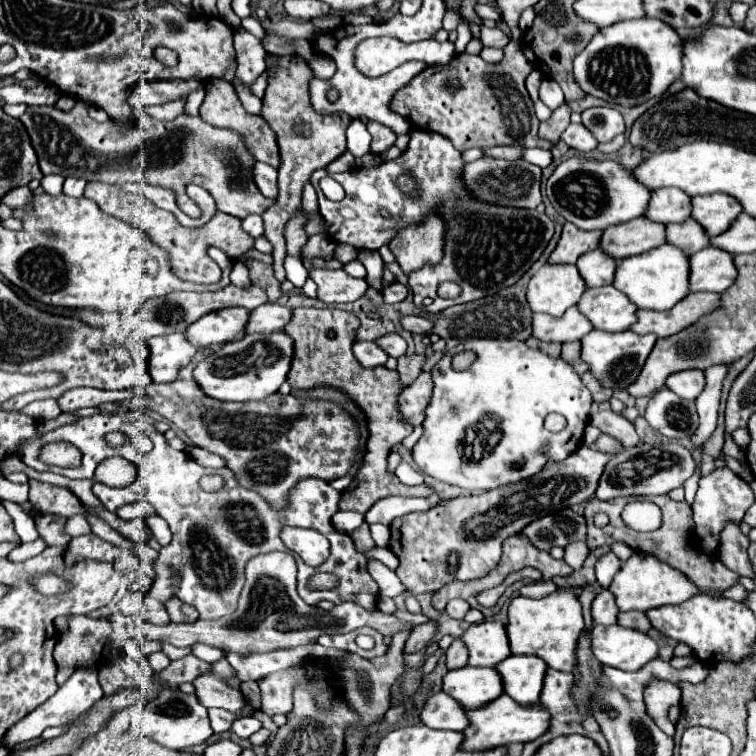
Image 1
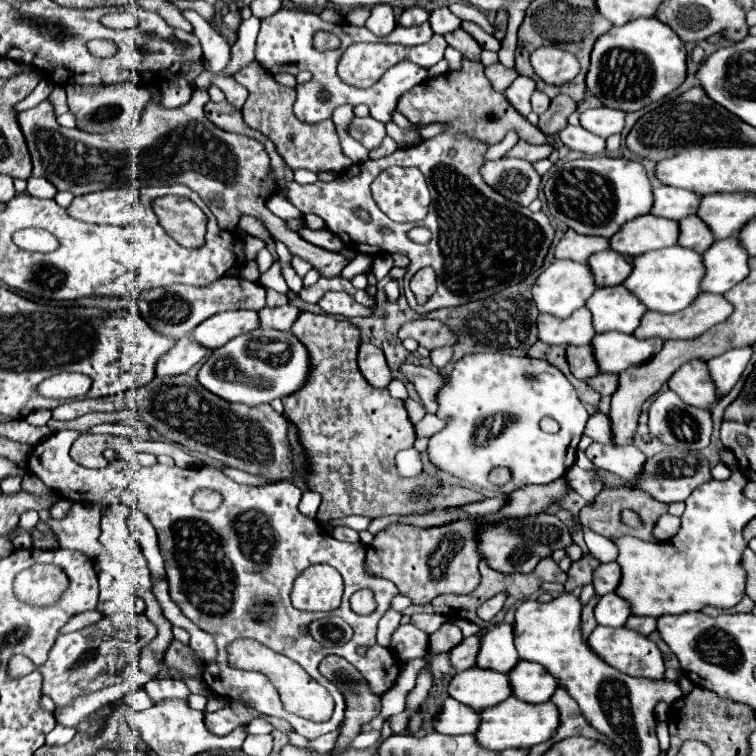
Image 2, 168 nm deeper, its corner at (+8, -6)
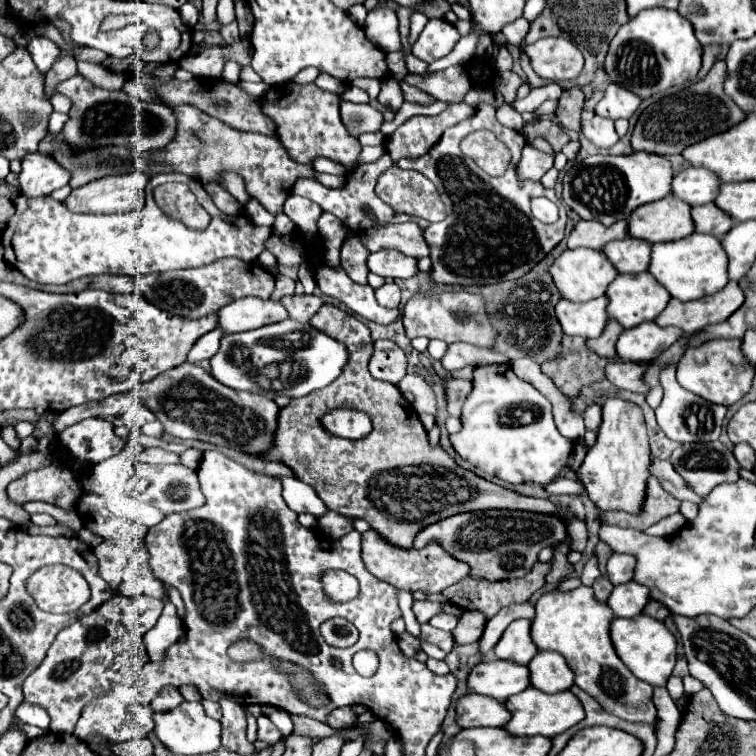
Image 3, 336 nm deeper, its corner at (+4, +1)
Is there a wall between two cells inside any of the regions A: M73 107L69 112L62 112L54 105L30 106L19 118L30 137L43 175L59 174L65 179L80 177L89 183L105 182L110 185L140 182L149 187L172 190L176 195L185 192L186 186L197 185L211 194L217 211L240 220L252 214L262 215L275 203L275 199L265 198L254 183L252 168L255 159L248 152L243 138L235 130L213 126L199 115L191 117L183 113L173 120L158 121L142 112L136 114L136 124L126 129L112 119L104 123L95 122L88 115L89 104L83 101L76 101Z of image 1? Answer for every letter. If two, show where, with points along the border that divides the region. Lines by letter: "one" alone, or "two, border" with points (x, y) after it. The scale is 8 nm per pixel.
A: one

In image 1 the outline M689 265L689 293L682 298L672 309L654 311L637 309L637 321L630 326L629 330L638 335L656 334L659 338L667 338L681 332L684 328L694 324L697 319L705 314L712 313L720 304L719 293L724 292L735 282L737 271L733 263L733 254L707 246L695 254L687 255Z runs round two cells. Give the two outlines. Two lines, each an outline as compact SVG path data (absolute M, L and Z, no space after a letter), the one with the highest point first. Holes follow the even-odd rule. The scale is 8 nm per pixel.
M709 245L687 258L689 293L722 293L735 282L737 271L733 254Z
M688 293L672 309L654 311L637 309L637 321L629 330L638 335L656 334L659 338L667 338L681 332L694 324L705 314L712 313L720 304L719 293Z

